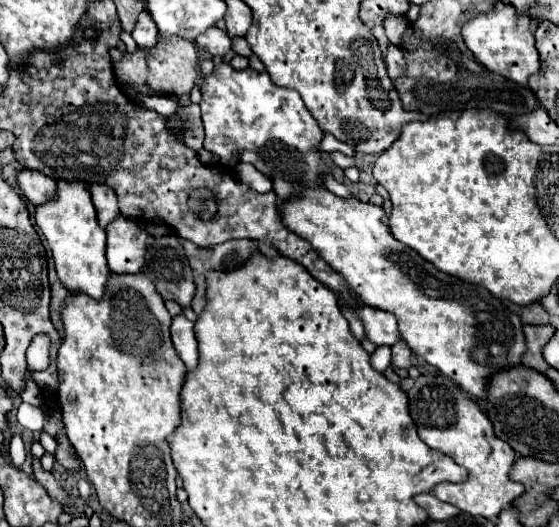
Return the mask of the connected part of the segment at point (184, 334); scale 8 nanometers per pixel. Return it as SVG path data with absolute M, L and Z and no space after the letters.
M182 313L172 319L172 341L180 355L180 359L186 363L188 369L194 369L198 365L198 343L194 337L194 323L190 323Z

